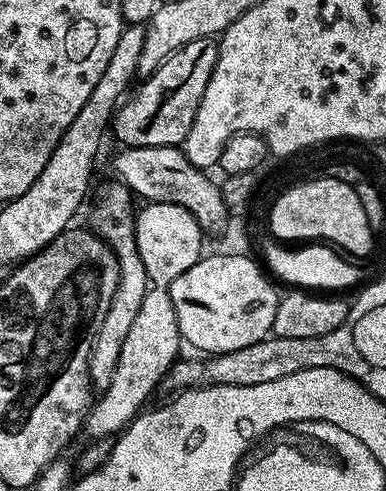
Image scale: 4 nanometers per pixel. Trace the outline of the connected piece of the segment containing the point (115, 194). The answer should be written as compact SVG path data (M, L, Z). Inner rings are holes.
M112 180L92 199L93 211L89 214L88 225L94 234L100 236L113 249L119 264L119 284L113 293L111 304L107 308L107 316L103 316L103 324L99 324L97 339L91 344L89 353L89 380L94 391L100 392L111 388L111 380L115 376L115 368L119 364L119 352L123 352L123 340L127 340L127 331L139 313L139 304L143 304L143 296L151 288L143 260L140 259L136 246L136 217L133 201L135 195L124 182Z

